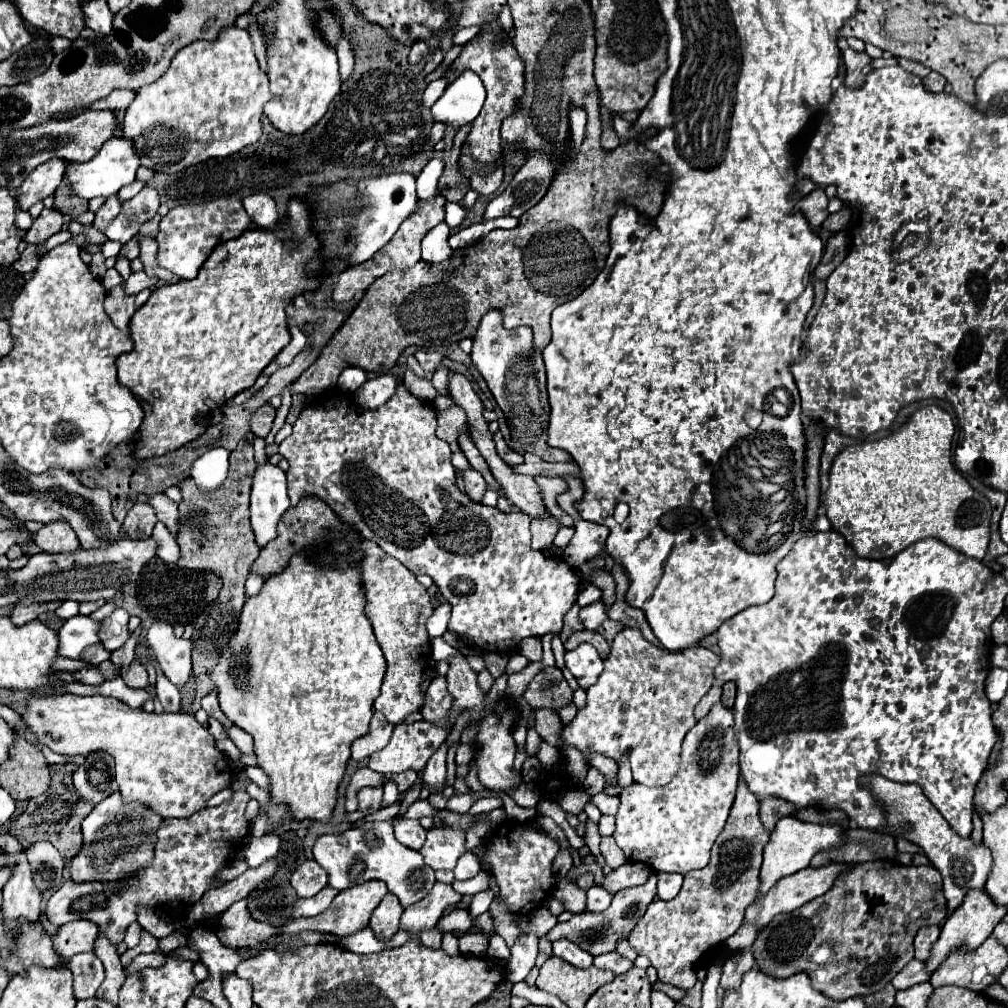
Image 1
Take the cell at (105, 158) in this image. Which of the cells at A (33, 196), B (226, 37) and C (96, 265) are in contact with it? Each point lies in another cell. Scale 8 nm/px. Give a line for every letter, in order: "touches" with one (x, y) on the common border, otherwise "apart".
A: touches (64, 169)
B: touches (134, 148)
C: apart

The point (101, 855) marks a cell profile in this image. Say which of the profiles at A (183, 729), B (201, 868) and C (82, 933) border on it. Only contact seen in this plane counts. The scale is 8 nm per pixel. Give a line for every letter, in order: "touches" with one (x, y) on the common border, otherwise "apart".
A: touches (139, 803)
B: touches (135, 872)
C: apart

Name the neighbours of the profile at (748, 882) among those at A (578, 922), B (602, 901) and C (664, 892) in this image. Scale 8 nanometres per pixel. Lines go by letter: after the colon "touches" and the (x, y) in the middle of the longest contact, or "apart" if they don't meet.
A: touches (640, 918)
B: apart
C: touches (676, 895)

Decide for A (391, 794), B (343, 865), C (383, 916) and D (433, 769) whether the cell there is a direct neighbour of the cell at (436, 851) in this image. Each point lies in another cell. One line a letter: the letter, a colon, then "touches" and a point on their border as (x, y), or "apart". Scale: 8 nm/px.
A: apart
B: touches (425, 862)
C: apart
D: apart

